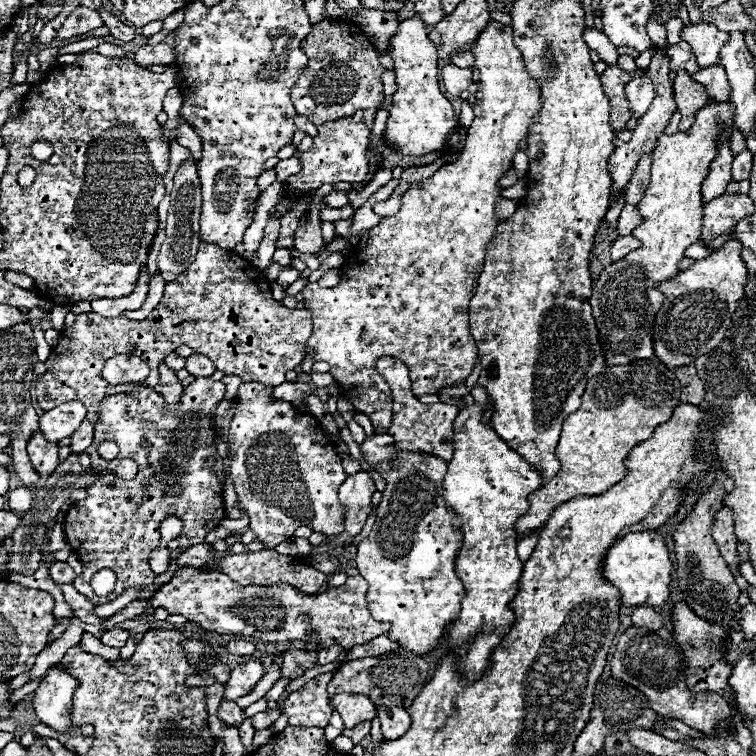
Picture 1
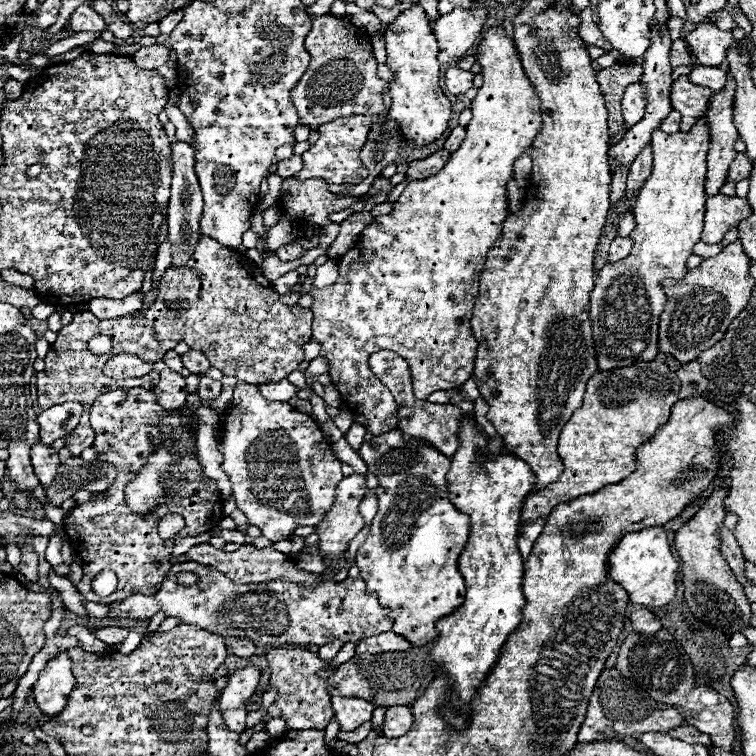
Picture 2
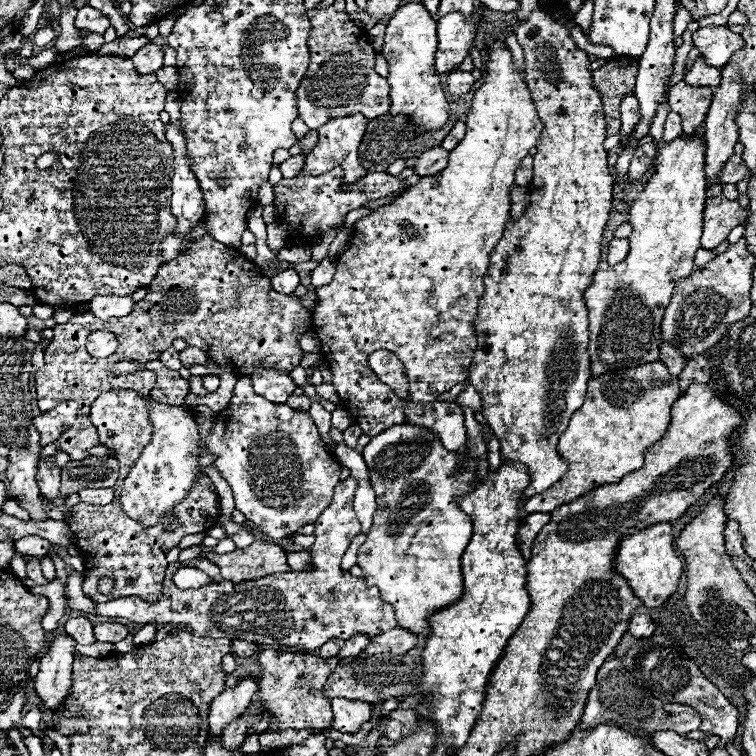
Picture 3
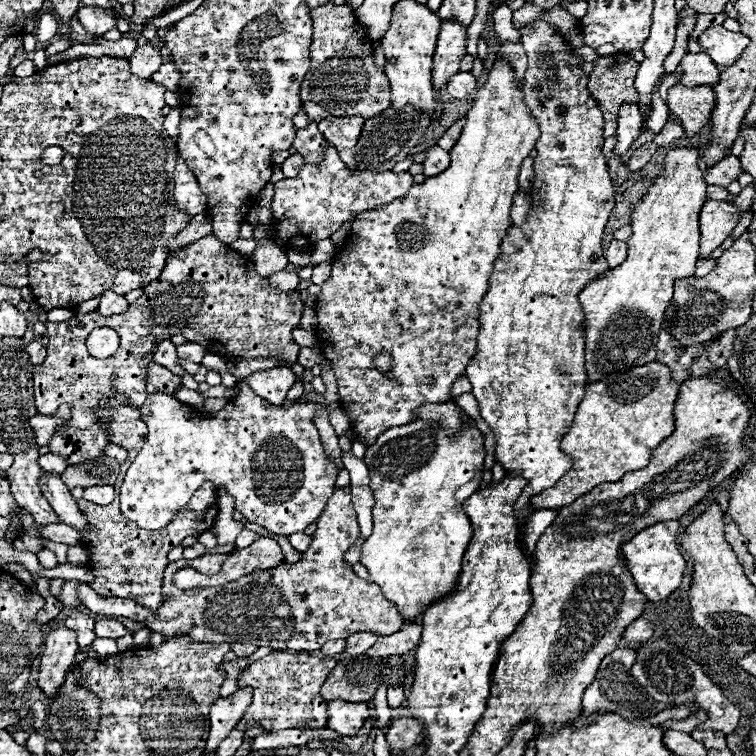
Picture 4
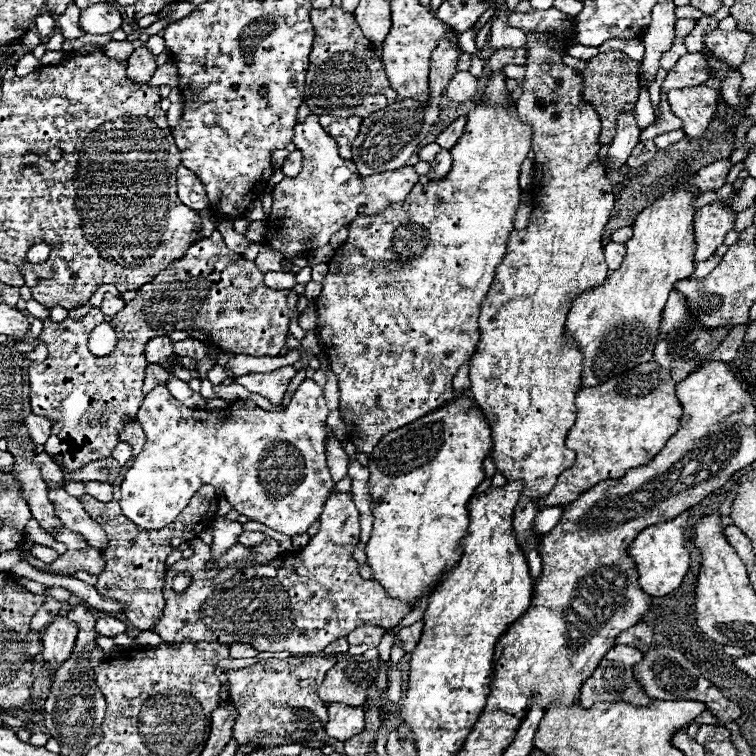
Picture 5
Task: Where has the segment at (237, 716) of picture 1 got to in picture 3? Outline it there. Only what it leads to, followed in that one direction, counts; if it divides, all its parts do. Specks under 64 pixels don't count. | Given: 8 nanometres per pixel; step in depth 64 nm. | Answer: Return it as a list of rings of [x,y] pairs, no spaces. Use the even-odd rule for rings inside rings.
[[[240,716],[236,720],[232,720],[230,724],[224,726],[224,732],[222,732],[222,740],[224,740],[224,746],[228,750],[236,750],[242,742],[244,742],[244,734],[246,734],[246,720]]]

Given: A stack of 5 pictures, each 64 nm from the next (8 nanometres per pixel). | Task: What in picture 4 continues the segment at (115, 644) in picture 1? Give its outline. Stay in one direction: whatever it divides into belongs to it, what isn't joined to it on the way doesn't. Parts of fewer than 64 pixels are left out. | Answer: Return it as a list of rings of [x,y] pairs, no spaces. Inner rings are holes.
[[[98,620],[96,626],[94,626],[94,634],[98,638],[112,638],[112,640],[118,640],[122,636],[128,634],[126,626],[122,622],[116,622],[116,620]]]

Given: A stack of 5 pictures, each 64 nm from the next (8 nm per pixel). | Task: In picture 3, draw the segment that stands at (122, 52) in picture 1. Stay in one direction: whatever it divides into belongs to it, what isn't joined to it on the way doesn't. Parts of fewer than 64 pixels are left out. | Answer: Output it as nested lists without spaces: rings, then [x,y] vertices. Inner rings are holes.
[[[82,32],[84,34],[84,46],[88,48],[88,50],[92,50],[92,52],[96,52],[96,50],[100,50],[100,46],[104,46],[106,44],[106,40],[102,38],[102,36],[98,36],[98,34],[88,34],[88,32]]]

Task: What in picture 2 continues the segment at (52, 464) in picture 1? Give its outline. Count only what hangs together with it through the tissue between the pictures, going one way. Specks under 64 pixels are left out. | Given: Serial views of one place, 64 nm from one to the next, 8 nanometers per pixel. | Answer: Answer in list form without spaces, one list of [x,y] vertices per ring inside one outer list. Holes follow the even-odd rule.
[[[40,440],[32,446],[32,466],[34,466],[34,472],[36,476],[40,478],[40,484],[42,486],[48,486],[52,484],[54,476],[56,476],[56,468],[60,466],[60,460],[58,460],[58,452],[52,450],[50,446],[46,444],[40,444]]]

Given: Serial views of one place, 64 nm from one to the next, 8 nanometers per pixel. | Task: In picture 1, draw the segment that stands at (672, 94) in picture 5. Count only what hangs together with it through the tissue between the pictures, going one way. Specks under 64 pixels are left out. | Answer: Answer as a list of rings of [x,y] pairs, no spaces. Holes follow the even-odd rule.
[[[680,70],[674,78],[674,100],[678,104],[678,112],[682,114],[680,132],[686,132],[694,124],[694,114],[710,102],[706,88],[698,84],[686,70]]]

